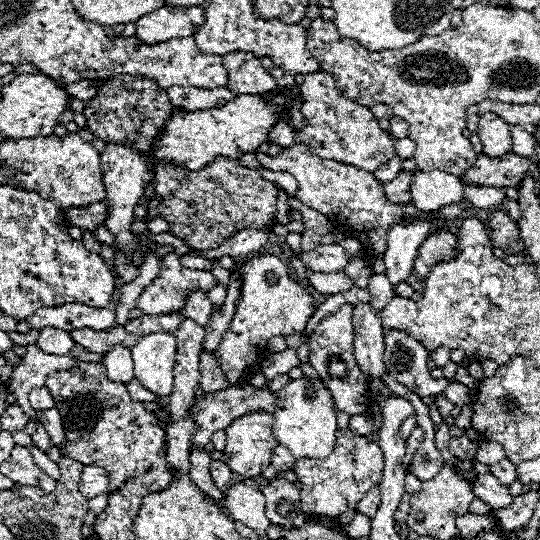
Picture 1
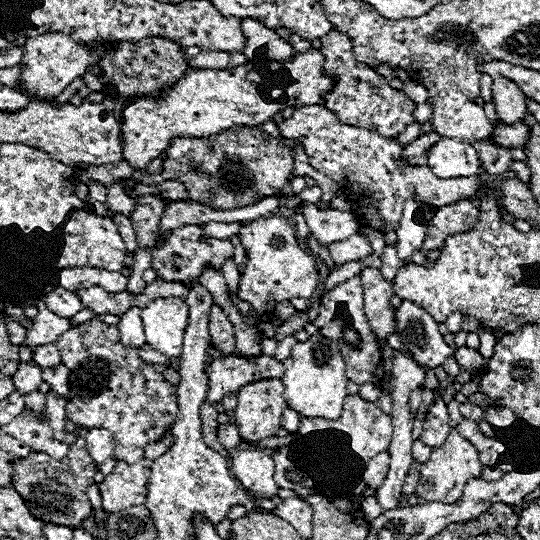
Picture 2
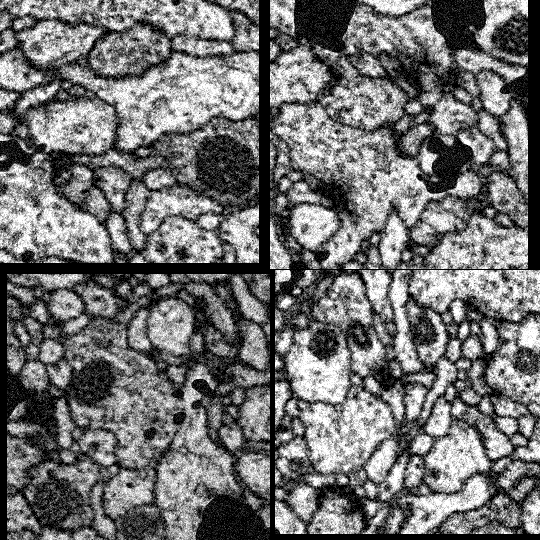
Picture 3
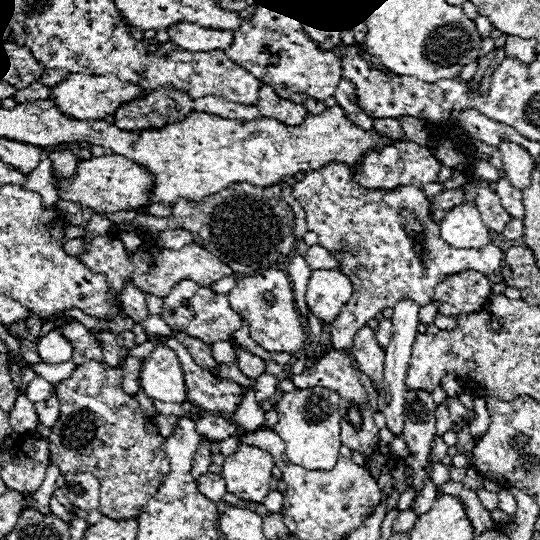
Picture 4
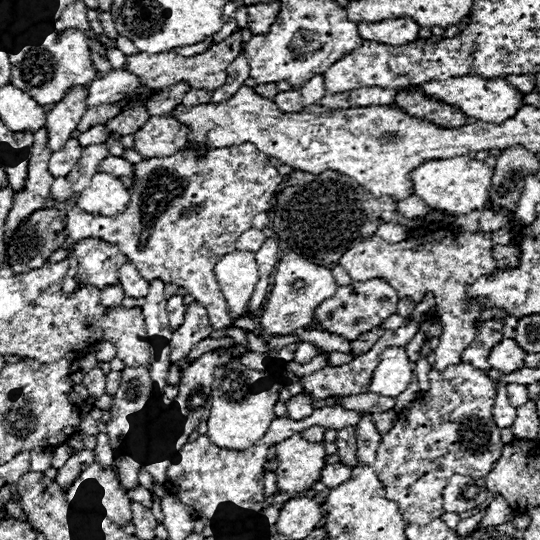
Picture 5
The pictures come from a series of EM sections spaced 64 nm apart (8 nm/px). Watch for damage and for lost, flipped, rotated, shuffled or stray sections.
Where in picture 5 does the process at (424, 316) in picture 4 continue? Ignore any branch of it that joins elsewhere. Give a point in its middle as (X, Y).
(133, 286)

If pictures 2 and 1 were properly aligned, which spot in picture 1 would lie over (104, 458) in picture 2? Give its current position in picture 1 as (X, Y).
(95, 496)

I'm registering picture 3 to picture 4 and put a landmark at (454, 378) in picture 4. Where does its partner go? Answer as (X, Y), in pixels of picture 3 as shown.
(461, 301)

